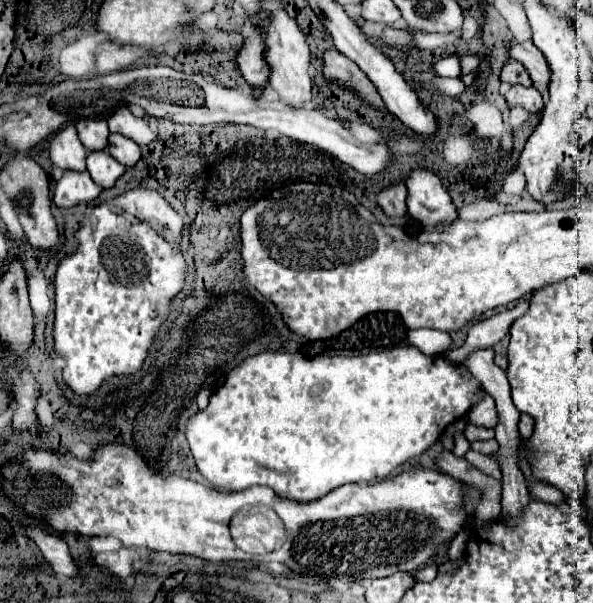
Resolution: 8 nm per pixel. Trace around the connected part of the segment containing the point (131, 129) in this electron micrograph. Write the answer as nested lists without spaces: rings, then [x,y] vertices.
[[[119,106],[117,110],[113,110],[107,116],[107,124],[109,124],[111,132],[123,134],[123,136],[131,138],[133,142],[137,142],[139,146],[151,144],[155,140],[155,134],[147,126],[147,122],[143,118],[137,118],[127,106]]]

